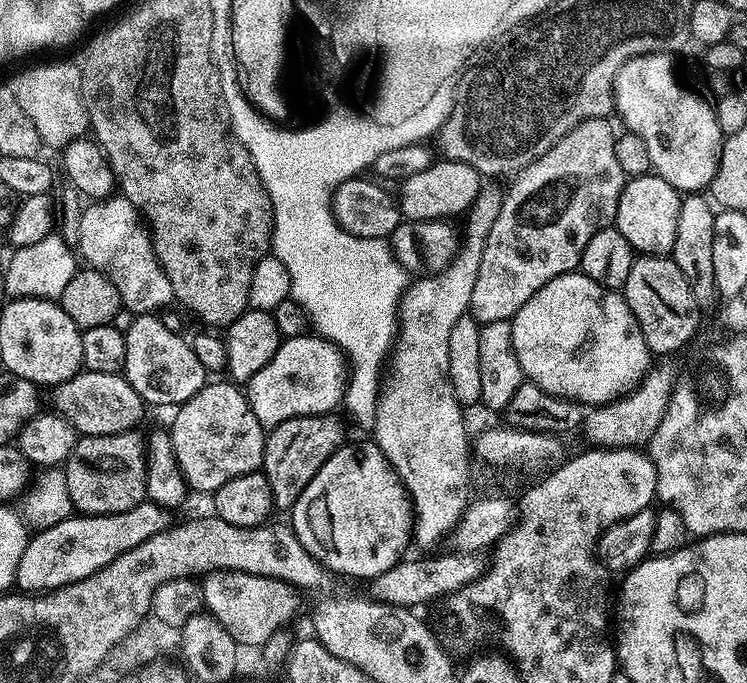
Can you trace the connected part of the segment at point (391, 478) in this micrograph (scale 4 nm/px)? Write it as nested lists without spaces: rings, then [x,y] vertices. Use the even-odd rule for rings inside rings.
[[[375,442],[368,444],[341,444],[324,463],[322,470],[310,478],[306,490],[290,510],[290,527],[298,542],[302,542],[309,554],[325,569],[332,572],[368,572],[375,574],[390,570],[390,566],[399,564],[408,548],[408,539],[414,536],[414,509],[404,483],[398,478],[390,462],[382,454]]]

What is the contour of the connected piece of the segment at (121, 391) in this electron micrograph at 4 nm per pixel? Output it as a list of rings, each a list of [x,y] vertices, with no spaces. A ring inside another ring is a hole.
[[[81,370],[77,376],[55,385],[55,411],[72,423],[80,436],[109,436],[131,432],[144,416],[146,405],[143,398],[130,386],[123,374],[98,374]]]

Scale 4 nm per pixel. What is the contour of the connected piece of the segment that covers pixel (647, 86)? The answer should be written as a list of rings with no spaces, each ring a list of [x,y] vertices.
[[[647,52],[644,56],[630,58],[618,70],[612,87],[614,112],[624,119],[624,124],[644,143],[644,152],[653,164],[655,175],[661,176],[681,194],[700,194],[711,185],[720,162],[720,147],[724,135],[718,126],[718,118],[713,101],[703,100],[696,92],[683,88],[676,81],[673,57],[667,52]]]

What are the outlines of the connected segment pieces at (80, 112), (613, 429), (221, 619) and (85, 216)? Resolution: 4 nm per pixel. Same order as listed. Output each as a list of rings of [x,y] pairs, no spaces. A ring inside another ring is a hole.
[[[62,62],[30,68],[15,78],[11,95],[12,99],[18,102],[18,106],[22,107],[22,110],[34,122],[34,126],[38,129],[40,141],[45,147],[50,146],[56,150],[63,150],[70,142],[81,139],[89,131],[90,125],[86,106],[80,97],[80,67],[77,63]]]
[[[668,362],[649,367],[644,380],[632,392],[619,400],[611,400],[608,404],[589,407],[584,414],[582,433],[593,448],[639,448],[647,445],[649,438],[658,430],[658,422],[662,422],[662,414],[666,414],[668,402],[672,397],[674,368]]]
[[[210,572],[202,580],[202,602],[209,616],[221,624],[238,644],[266,642],[270,634],[287,629],[300,612],[300,596],[293,585],[278,578],[245,572]]]
[[[113,194],[106,200],[97,200],[87,205],[89,208],[80,216],[80,225],[76,228],[76,240],[80,243],[78,256],[87,267],[101,272],[110,282],[114,282],[114,290],[118,290],[121,305],[129,308],[132,314],[156,314],[167,309],[174,297],[170,278],[162,270],[152,245],[152,238],[139,210],[126,199],[123,194]]]

